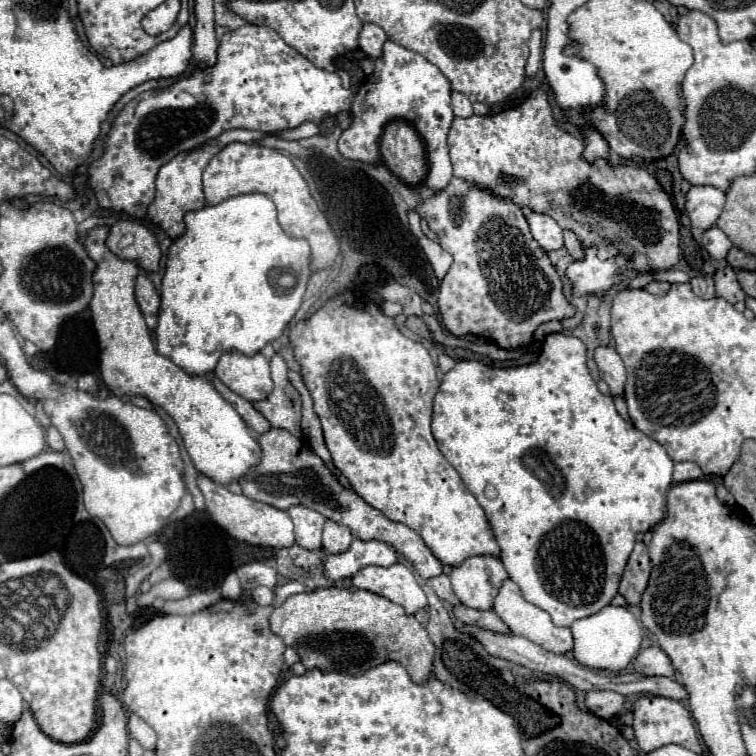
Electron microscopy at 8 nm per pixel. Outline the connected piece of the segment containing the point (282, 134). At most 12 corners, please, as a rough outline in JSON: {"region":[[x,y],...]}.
{"region":[[305,122],[274,136],[297,141],[320,133],[318,125]]}

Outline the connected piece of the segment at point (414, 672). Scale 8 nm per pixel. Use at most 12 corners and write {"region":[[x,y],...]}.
{"region":[[327,587],[273,609],[307,669],[361,673],[393,659],[483,697],[427,629],[371,591]]}

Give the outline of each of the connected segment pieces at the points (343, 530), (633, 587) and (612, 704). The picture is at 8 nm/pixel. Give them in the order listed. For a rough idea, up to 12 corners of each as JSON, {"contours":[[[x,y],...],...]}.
{"contours":[[[331,519],[323,527],[323,551],[341,553],[351,529]],[[637,543],[619,583],[627,605],[637,607],[651,561]],[[589,691],[585,705],[609,721],[623,709],[623,695],[613,691]]]}

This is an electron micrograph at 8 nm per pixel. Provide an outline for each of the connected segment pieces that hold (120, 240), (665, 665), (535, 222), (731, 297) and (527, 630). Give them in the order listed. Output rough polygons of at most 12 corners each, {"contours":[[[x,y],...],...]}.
{"contours":[[[137,221],[111,227],[107,247],[119,257],[157,271],[161,249]],[[661,647],[639,651],[637,673],[675,677],[671,659]],[[527,215],[545,251],[563,249],[563,229],[547,215]],[[733,267],[717,269],[717,295],[729,303],[745,301]],[[507,579],[493,611],[513,635],[551,653],[573,649],[567,627],[549,613],[525,601]]]}

